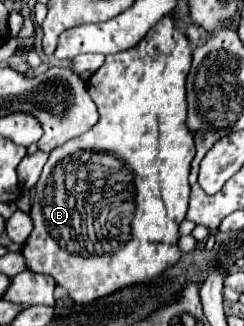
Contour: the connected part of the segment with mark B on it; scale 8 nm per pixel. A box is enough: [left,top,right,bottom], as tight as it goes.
[23,17,195,303]

